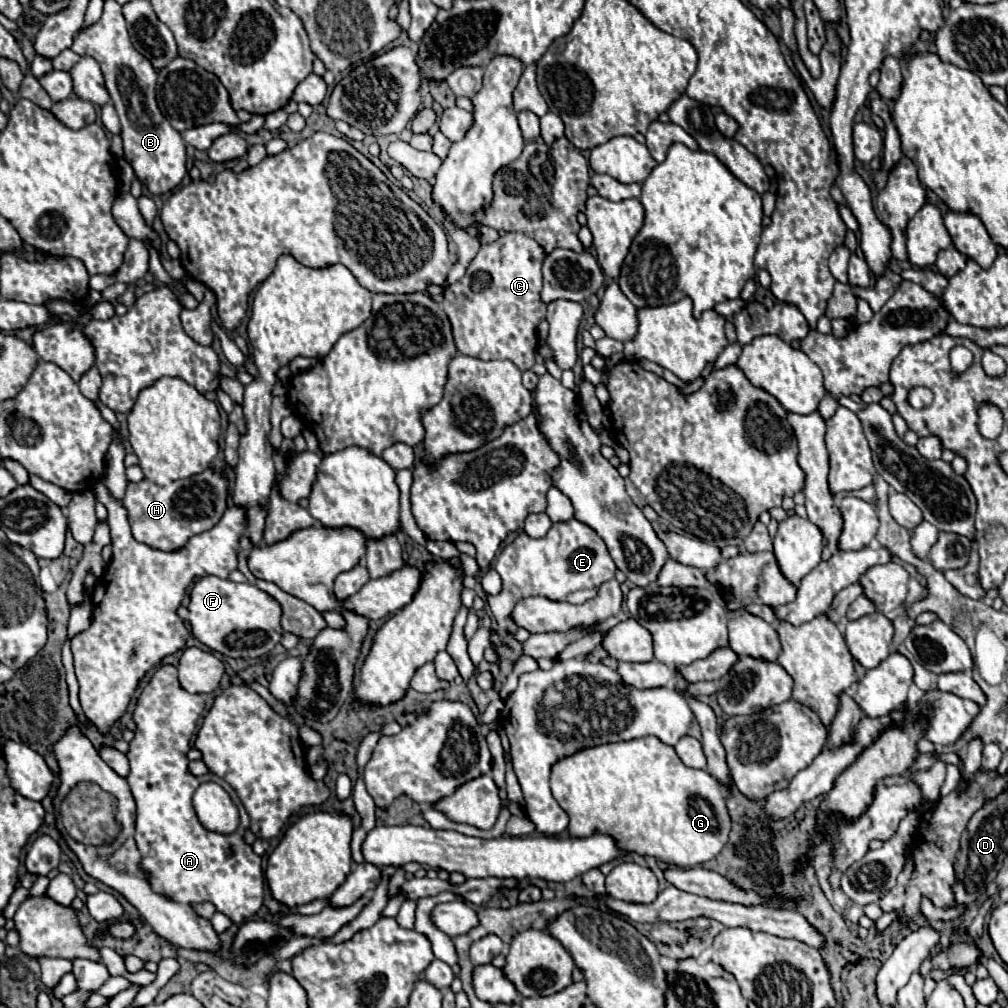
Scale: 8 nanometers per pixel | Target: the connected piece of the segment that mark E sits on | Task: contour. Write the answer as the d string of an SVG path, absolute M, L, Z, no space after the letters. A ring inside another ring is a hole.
M570 519L568 523L554 523L542 539L531 538L523 531L519 534L510 545L502 549L494 565L502 577L502 591L494 597L488 597L492 615L496 617L500 629L508 633L518 629L508 615L516 601L528 595L542 595L554 601L584 603L598 593L602 583L614 579L616 565L610 559L606 545L602 539L598 539L596 531L590 531L590 527L578 523L576 519Z

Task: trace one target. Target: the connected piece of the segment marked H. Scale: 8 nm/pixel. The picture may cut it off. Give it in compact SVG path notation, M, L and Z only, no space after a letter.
M212 469L192 475L190 479L174 481L166 487L158 487L150 479L142 479L140 483L128 483L122 503L128 511L132 535L138 543L174 551L180 549L192 535L208 531L220 521L228 505L228 483Z

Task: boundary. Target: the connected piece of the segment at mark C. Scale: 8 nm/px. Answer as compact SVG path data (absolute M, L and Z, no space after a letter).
M506 233L498 241L490 245L482 245L474 261L470 263L466 275L452 283L444 291L442 299L442 309L446 311L450 323L452 323L452 333L456 341L456 349L462 355L476 357L482 361L490 359L508 359L522 371L530 369L534 365L534 351L538 347L536 339L536 325L540 319L546 315L546 305L540 301L540 287L542 287L542 261L544 261L544 251L542 247L526 237L524 233Z

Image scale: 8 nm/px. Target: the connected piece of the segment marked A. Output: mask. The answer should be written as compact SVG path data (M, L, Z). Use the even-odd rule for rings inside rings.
M162 665L152 679L148 681L148 685L144 687L142 695L136 701L136 709L134 709L134 723L136 723L136 731L134 731L134 739L128 743L128 761L130 761L130 773L126 777L132 795L136 799L136 843L138 843L138 851L140 851L140 865L144 869L144 875L152 887L152 891L156 891L158 895L176 901L176 903L184 903L184 905L196 905L196 903L206 903L210 901L216 911L224 913L232 923L240 925L244 921L248 921L260 907L262 907L262 899L264 899L264 873L262 873L262 859L252 851L252 847L244 841L244 829L248 829L250 819L240 803L240 799L236 797L234 789L220 779L218 775L206 775L206 777L196 777L190 773L188 769L188 751L190 751L190 739L196 731L200 713L204 711L204 697L202 695L190 695L186 693L176 677L176 667L174 665ZM204 781L216 781L220 783L226 793L232 797L234 805L238 807L242 819L240 819L240 827L230 833L214 833L208 831L200 821L198 815L194 811L192 805L192 795L198 789L200 783ZM234 847L234 855L230 857L228 851Z

